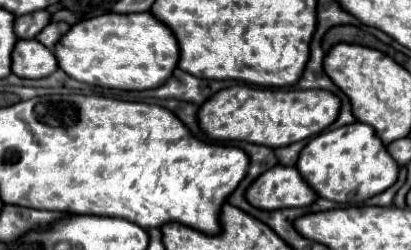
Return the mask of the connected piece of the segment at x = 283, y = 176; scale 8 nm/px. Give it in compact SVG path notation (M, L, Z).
M275 165L259 175L247 189L247 201L257 209L307 207L317 199L317 193L303 181L295 167Z

